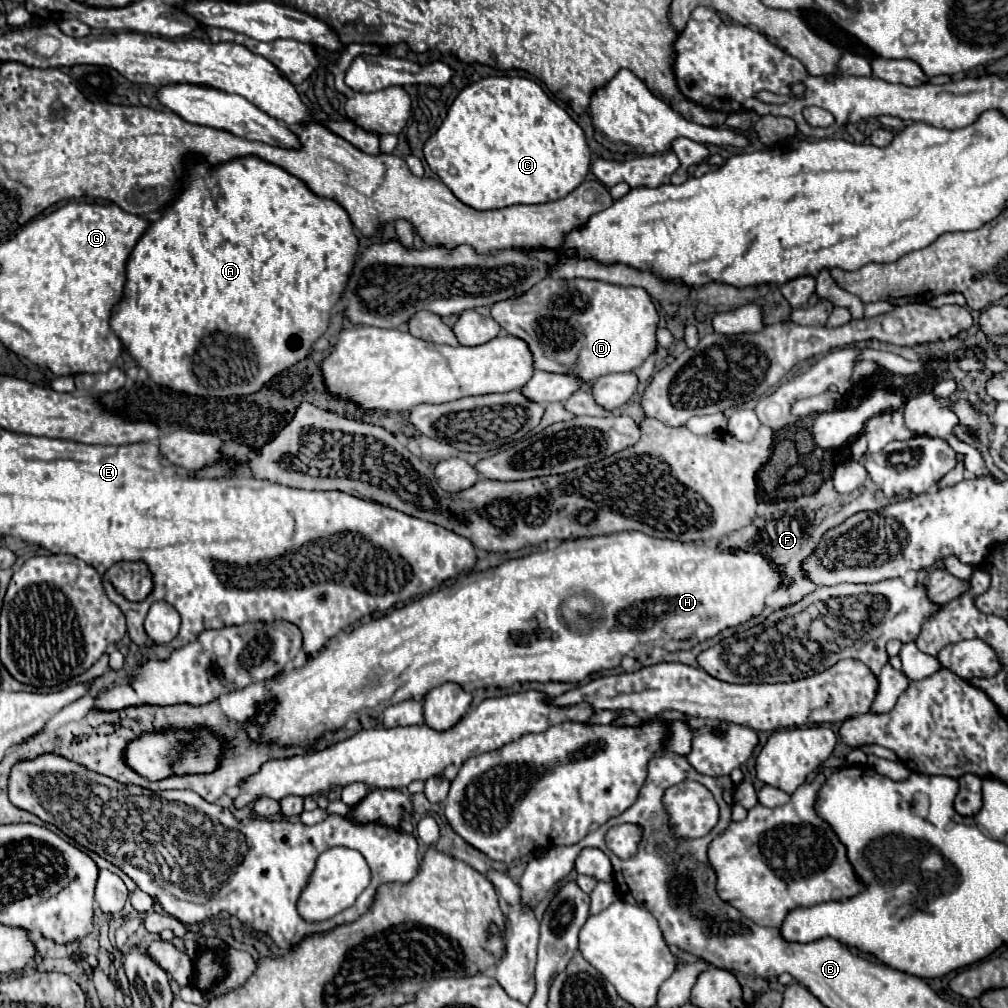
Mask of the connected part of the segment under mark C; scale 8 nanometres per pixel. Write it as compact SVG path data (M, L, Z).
M487 77L487 79L481 79L469 87L465 87L457 99L453 101L449 113L447 113L447 119L443 119L441 127L437 129L437 133L433 133L425 147L423 147L423 153L425 153L425 159L427 159L427 165L429 169L441 179L443 185L447 185L451 189L451 193L465 205L477 209L477 211L489 211L489 209L503 209L503 207L509 207L509 205L537 205L537 203L549 203L549 201L557 201L565 195L569 195L575 187L579 187L589 171L589 161L591 161L591 153L589 153L589 147L587 147L587 141L585 141L585 133L583 129L567 115L565 109L561 109L557 103L553 103L545 91L531 79L527 77Z

